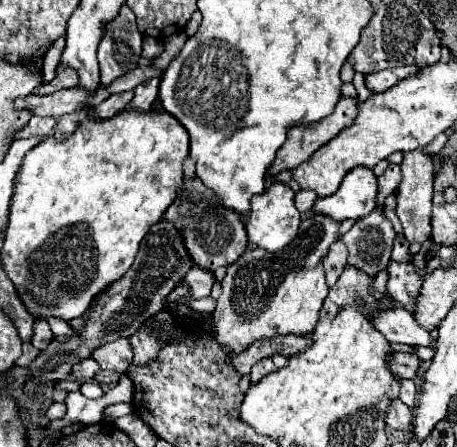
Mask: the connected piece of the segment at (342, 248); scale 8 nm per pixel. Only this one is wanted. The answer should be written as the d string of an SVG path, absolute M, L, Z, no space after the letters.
M338 239L336 243L330 245L330 251L322 259L324 273L326 273L326 285L328 287L336 285L338 277L342 275L342 271L346 267L346 257L348 257L348 251L346 251L346 245L342 243L342 239Z

